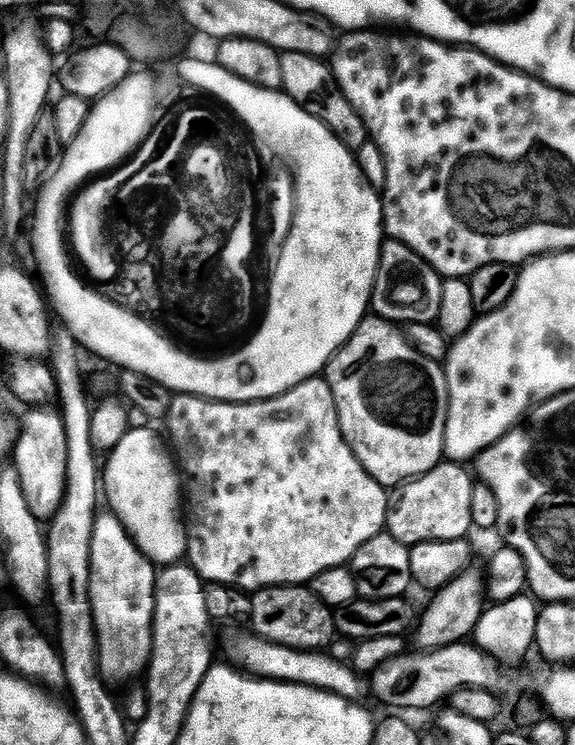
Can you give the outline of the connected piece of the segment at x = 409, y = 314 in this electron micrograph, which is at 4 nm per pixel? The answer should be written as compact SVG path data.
M385 239L380 248L378 274L372 291L371 311L381 320L405 324L432 324L439 321L442 306L442 286L444 280L440 273L435 272L430 265L410 246L400 240Z

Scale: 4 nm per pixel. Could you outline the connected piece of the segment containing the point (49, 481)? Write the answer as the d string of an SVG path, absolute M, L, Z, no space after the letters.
M32 406L15 437L14 465L20 475L21 490L30 510L41 522L55 516L64 500L64 483L68 477L68 443L63 415L52 406Z

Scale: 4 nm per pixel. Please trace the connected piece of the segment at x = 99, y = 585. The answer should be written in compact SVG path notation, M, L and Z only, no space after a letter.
M113 514L97 515L92 535L92 573L90 574L90 598L96 623L96 637L100 651L100 675L105 681L128 680L145 671L152 656L152 619L156 605L157 569L130 538L120 519Z

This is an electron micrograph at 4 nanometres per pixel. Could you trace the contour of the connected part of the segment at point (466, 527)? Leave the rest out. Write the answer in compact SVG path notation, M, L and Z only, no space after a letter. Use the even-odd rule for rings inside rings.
M442 462L425 476L410 480L399 489L400 497L391 501L387 535L409 546L435 540L462 540L473 531L470 518L470 494L474 476L463 463Z

